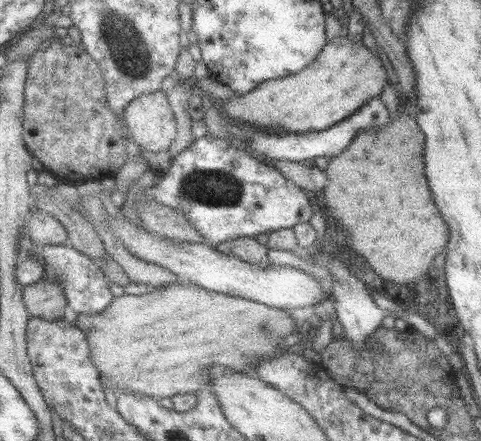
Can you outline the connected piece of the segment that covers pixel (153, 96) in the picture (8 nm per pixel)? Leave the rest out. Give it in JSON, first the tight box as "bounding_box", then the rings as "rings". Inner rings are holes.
{"bounding_box":[122,90,177,152],"rings":[[[161,90],[132,99],[122,112],[132,139],[150,152],[168,151],[177,137],[177,122]]]}

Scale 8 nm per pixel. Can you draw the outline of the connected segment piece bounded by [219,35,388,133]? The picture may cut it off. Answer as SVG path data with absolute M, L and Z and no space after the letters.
M341 35L329 40L318 58L297 74L261 82L250 92L224 98L223 105L219 107L231 120L245 121L250 127L265 132L276 133L280 128L289 133L322 131L348 118L368 99L380 97L387 81L386 71L378 56L362 41L352 42Z

